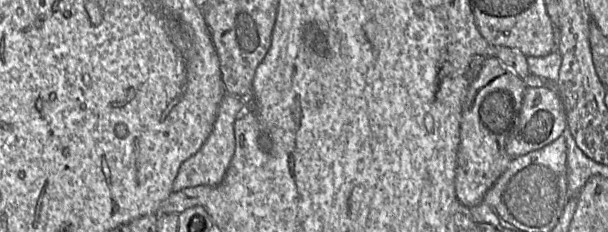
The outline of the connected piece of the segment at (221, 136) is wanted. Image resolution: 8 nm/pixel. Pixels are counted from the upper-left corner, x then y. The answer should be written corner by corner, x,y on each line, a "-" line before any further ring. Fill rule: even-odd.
226,92
219,105
217,117
210,135
199,151
181,164
173,182
172,189
174,192
203,185
216,186
222,182
235,153
234,123
244,109
245,102
243,99

